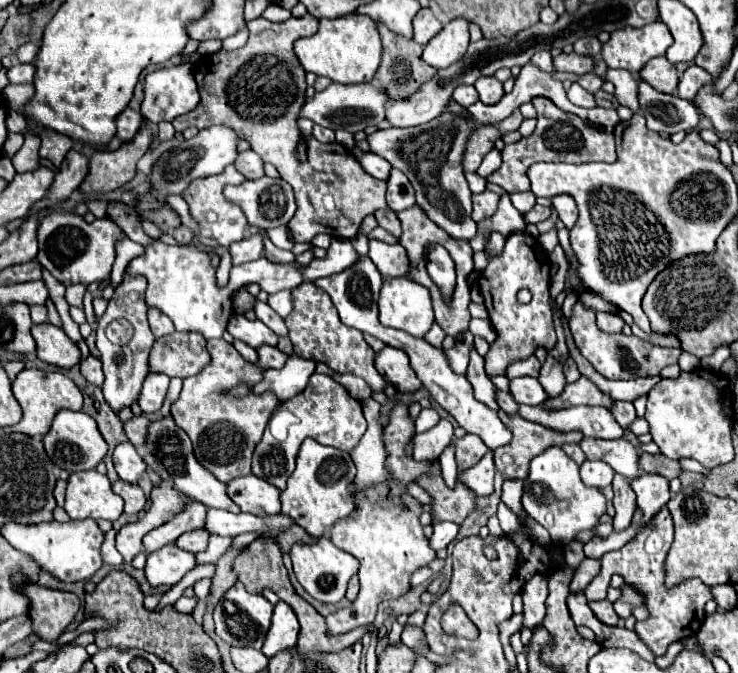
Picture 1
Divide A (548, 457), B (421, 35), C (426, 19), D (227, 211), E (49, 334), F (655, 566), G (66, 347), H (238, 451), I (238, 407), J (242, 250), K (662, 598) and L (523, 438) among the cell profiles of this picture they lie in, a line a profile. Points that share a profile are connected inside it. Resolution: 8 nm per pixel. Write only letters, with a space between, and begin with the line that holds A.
A
B C
D
E G
F K
H I
J
L

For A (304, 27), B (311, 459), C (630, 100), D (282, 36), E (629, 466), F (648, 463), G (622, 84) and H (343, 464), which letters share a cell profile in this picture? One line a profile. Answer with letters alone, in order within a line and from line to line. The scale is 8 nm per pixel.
A D
B H
C G
E
F

